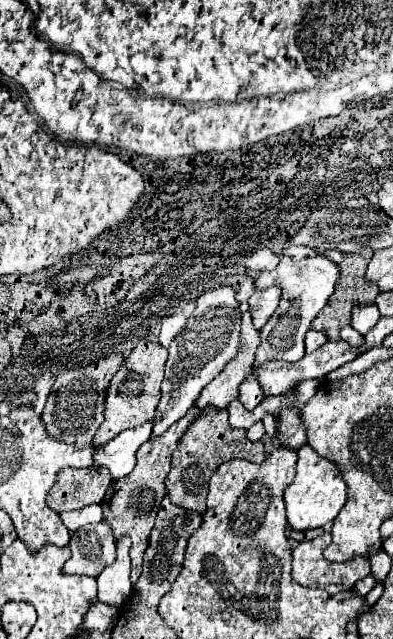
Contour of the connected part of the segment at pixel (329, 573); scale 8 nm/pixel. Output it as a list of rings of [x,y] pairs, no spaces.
[[[330,533],[318,539],[304,541],[292,551],[292,579],[302,587],[312,583],[322,585],[328,593],[350,589],[356,581],[368,575],[368,561],[330,563],[324,559],[324,549],[330,545]]]

